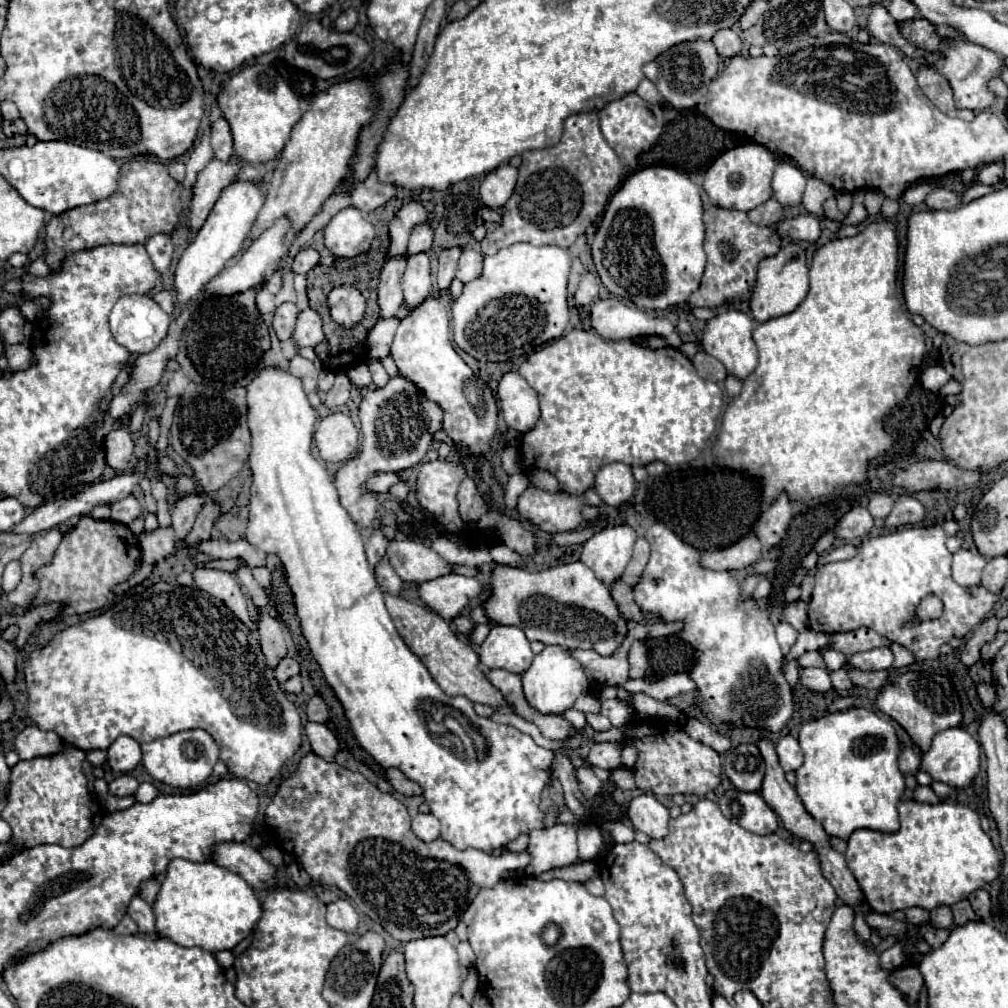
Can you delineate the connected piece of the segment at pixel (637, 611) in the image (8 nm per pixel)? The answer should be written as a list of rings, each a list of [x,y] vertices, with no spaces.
[[[616,582],[612,588],[610,588],[614,600],[618,602],[618,608],[620,612],[628,618],[628,620],[634,620],[642,626],[654,626],[654,624],[664,624],[664,620],[658,616],[658,614],[652,614],[652,612],[646,612],[642,610],[636,602],[634,602],[634,592],[630,586],[622,584],[622,582]]]

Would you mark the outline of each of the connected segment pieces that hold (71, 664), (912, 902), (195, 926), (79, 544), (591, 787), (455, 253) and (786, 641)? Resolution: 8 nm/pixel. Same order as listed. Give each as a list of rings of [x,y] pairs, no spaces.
[[[158,582],[144,590],[138,596],[128,596],[120,602],[116,602],[112,608],[108,608],[102,614],[96,614],[80,624],[74,624],[62,632],[58,632],[44,648],[38,648],[30,652],[28,662],[24,666],[24,676],[26,676],[26,686],[28,686],[28,716],[36,722],[40,730],[52,730],[60,736],[60,740],[68,746],[80,748],[84,752],[88,750],[106,750],[118,736],[130,736],[136,742],[152,742],[156,738],[164,738],[176,732],[182,732],[186,728],[204,728],[212,738],[216,740],[220,748],[220,760],[226,762],[228,770],[236,778],[246,778],[256,784],[270,784],[274,778],[280,778],[282,768],[288,764],[288,760],[300,750],[302,746],[302,722],[296,706],[286,698],[286,694],[280,690],[274,672],[268,668],[264,654],[260,650],[258,640],[252,636],[252,632],[234,616],[228,606],[214,598],[212,594],[196,588],[196,586],[180,586],[180,584],[168,584],[168,582]]]
[[[902,800],[898,804],[898,812],[898,832],[856,830],[848,838],[848,850],[844,854],[866,896],[866,902],[874,912],[892,914],[896,910],[906,910],[912,906],[932,910],[936,904],[956,904],[958,900],[968,898],[974,890],[988,886],[1000,874],[998,852],[992,846],[990,836],[980,828],[980,818],[972,808],[952,802],[924,804],[916,800]]]
[[[182,858],[168,864],[152,910],[156,916],[158,936],[172,940],[178,946],[198,946],[212,954],[232,950],[250,934],[262,916],[262,906],[254,890],[238,874],[232,874],[212,862],[198,864]]]
[[[82,516],[80,522],[62,538],[60,548],[50,566],[40,568],[40,592],[32,606],[48,602],[68,602],[56,620],[68,614],[84,614],[102,610],[112,602],[112,586],[124,582],[140,562],[138,538],[124,524],[110,520],[94,520]]]
[[[584,766],[584,768],[576,770],[576,778],[578,778],[580,790],[586,796],[598,796],[598,794],[602,794],[602,782],[592,774],[590,766]]]
[[[456,246],[456,248],[448,248],[448,250],[442,250],[438,254],[438,288],[444,292],[448,288],[448,284],[452,282],[454,278],[454,272],[456,272],[456,262],[462,254],[462,248]]]
[[[782,622],[778,628],[776,628],[776,634],[778,634],[778,640],[782,642],[782,648],[784,648],[784,652],[788,652],[792,646],[792,642],[794,642],[794,638],[796,638],[796,630],[790,626],[790,624],[786,624],[786,622]]]

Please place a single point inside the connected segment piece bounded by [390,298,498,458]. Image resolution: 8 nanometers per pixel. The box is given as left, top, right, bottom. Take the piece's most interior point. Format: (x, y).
(422, 349)

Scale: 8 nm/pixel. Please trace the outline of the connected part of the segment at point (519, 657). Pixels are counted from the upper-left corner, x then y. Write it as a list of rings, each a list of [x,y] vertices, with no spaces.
[[[492,626],[488,638],[480,646],[480,662],[486,668],[502,668],[512,674],[522,674],[530,668],[534,654],[530,642],[520,628]]]

